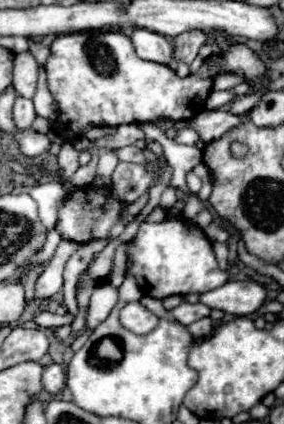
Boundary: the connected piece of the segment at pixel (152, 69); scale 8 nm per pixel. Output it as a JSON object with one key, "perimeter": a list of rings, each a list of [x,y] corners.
{"perimeter":[[[95,31],[59,35],[51,43],[45,71],[59,111],[57,123],[51,129],[73,143],[93,127],[119,127],[123,123],[147,123],[153,119],[191,119],[197,111],[205,109],[217,73],[245,73],[249,81],[255,81],[263,75],[265,65],[247,45],[233,45],[227,53],[207,59],[201,75],[179,79],[169,67],[139,59],[131,39],[121,31]]]}

